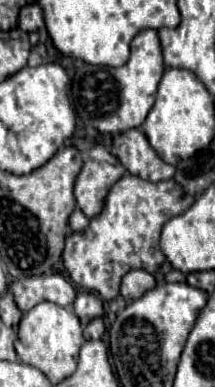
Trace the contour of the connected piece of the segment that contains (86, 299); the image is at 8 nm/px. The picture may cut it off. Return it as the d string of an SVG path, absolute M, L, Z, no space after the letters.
M79 291L75 301L73 301L73 311L79 317L81 325L85 327L91 319L103 315L103 301L97 295L93 295L93 293Z

